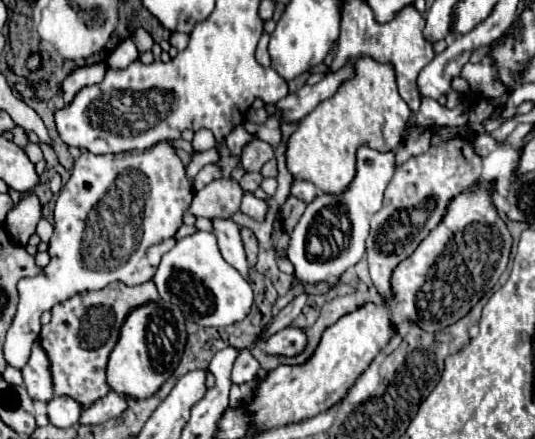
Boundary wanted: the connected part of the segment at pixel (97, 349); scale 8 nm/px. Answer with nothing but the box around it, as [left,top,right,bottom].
[39,281,157,407]

